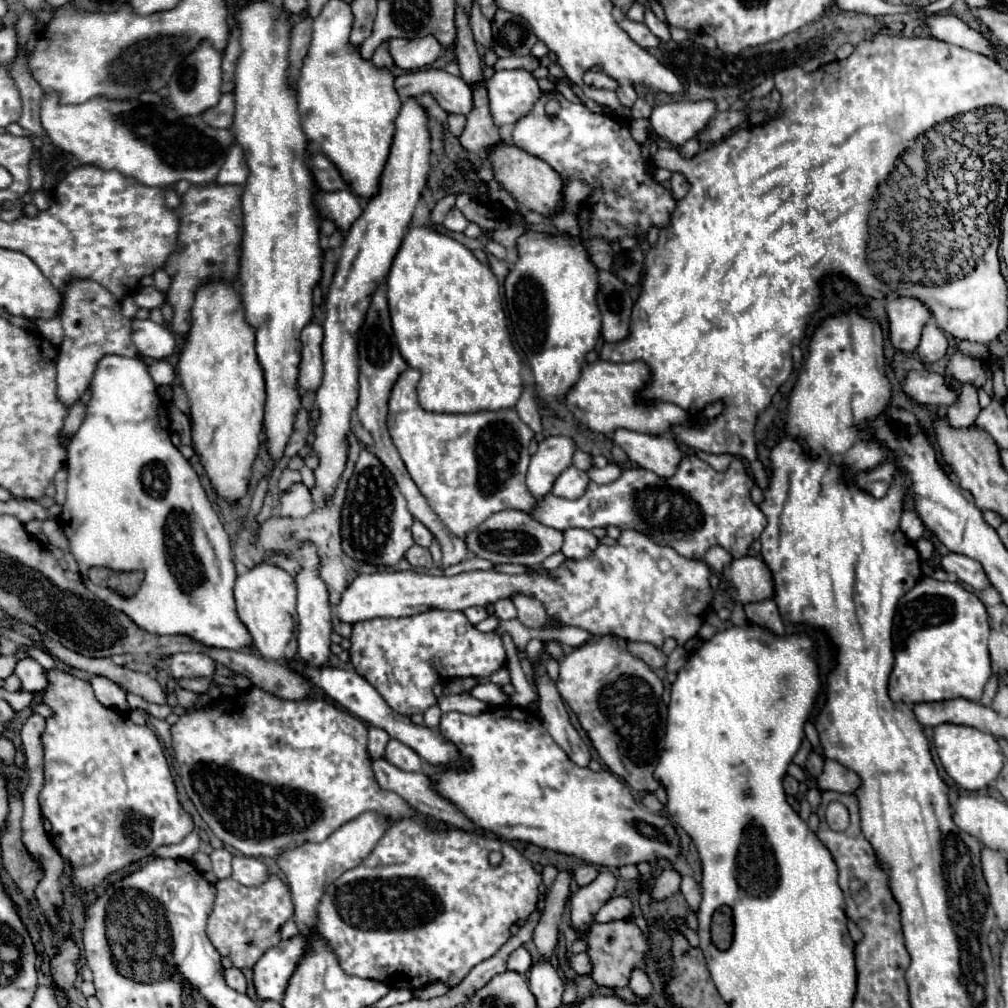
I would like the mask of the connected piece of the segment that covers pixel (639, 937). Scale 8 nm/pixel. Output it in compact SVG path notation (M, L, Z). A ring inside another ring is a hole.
M633 919L593 923L585 939L589 943L589 957L593 961L591 977L603 987L625 987L629 983L631 971L641 967L649 953L649 939L643 935L643 931L635 925Z

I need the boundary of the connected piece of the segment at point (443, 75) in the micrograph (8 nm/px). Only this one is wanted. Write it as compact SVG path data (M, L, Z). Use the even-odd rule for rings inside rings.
M441 69L403 73L395 79L399 97L417 97L419 93L431 93L447 113L469 115L473 107L469 85L455 75Z

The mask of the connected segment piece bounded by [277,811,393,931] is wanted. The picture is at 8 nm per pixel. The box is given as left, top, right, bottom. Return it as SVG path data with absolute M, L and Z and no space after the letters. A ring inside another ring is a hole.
M367 811L365 815L359 815L353 819L353 823L341 825L329 839L323 843L305 843L301 847L283 851L277 855L277 865L285 873L293 903L295 903L295 921L299 925L299 931L309 931L317 919L317 905L321 901L321 895L325 889L345 871L357 867L377 845L377 841L385 835L385 831L391 827L389 819L381 819L381 815L373 815L373 811Z

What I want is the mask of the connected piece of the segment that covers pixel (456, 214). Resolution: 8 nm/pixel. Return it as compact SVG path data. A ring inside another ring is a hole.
M451 207L449 213L447 213L445 219L443 219L443 227L449 229L449 231L465 231L467 225L469 225L467 217L465 217L457 207Z

